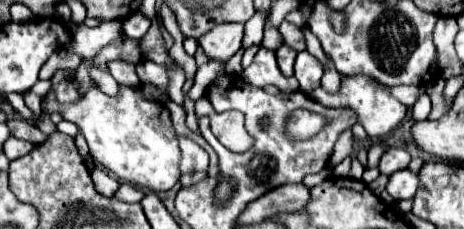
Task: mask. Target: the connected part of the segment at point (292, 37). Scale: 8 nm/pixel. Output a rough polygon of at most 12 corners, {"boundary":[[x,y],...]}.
{"boundary":[[283,21],[279,33],[283,43],[295,51],[305,49],[297,25]]}

